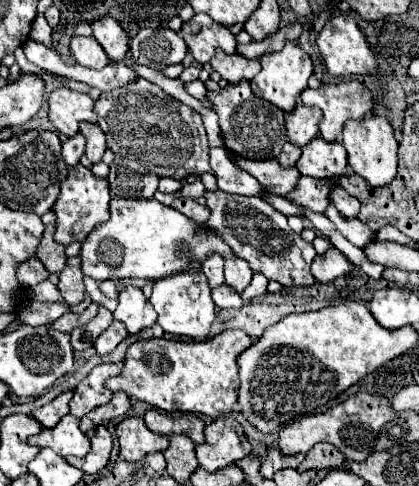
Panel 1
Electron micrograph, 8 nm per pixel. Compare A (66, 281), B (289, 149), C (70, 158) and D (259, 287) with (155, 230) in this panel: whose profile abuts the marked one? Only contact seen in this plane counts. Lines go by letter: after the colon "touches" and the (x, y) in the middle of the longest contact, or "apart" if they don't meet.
A: touches (79, 266)
B: apart
C: apart
D: touches (248, 284)

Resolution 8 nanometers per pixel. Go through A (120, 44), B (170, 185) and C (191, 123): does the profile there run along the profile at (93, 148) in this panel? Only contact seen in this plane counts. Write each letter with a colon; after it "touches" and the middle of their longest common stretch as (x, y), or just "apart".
A: apart
B: apart
C: touches (104, 134)

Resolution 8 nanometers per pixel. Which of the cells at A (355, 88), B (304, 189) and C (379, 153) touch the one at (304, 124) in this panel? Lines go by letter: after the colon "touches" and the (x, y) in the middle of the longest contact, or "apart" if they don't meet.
A: touches (319, 110)
B: apart
C: apart

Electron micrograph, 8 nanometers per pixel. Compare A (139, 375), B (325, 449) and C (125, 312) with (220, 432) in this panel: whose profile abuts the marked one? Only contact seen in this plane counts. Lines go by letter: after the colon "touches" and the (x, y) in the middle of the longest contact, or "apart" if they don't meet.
A: touches (222, 416)
B: apart
C: apart

